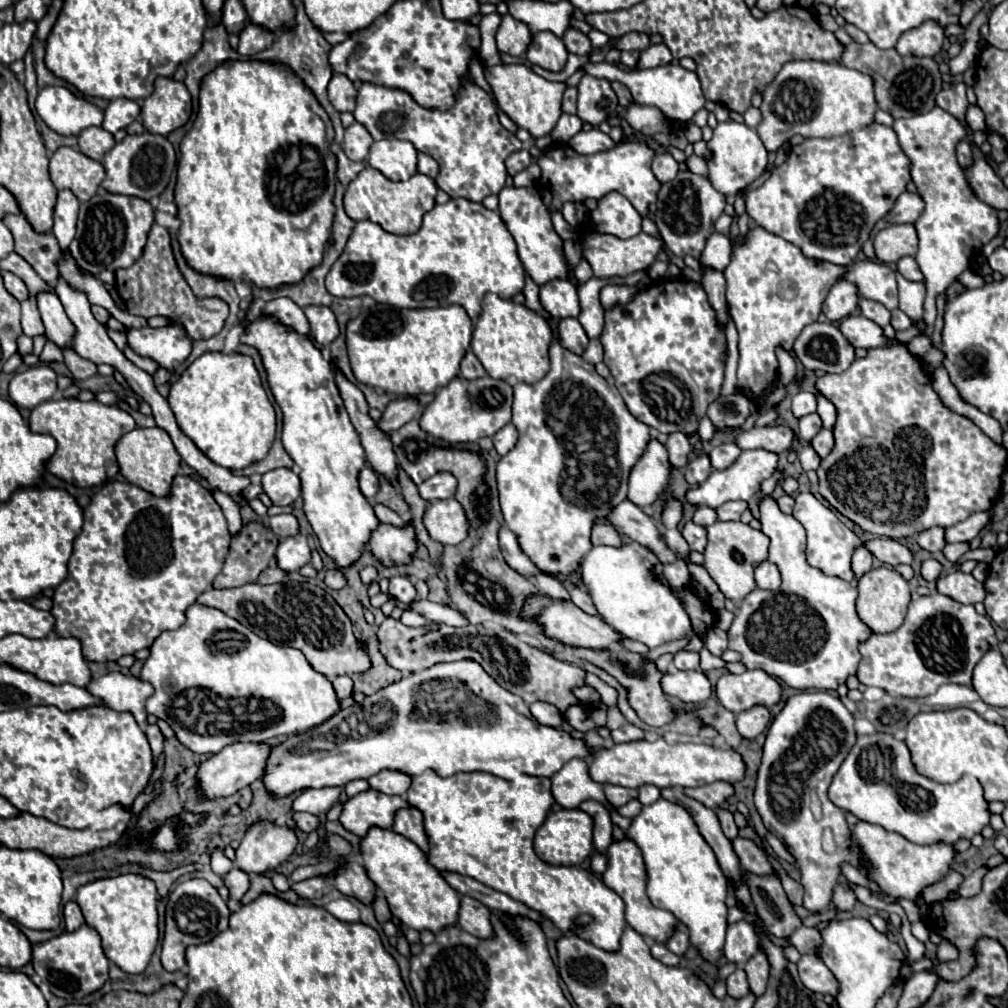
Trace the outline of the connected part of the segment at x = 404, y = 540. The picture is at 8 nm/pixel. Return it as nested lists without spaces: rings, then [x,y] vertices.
[[[408,522],[406,526],[398,528],[392,524],[380,524],[372,538],[368,540],[366,550],[384,566],[408,566],[414,560],[414,554],[418,550],[416,530],[414,524]]]

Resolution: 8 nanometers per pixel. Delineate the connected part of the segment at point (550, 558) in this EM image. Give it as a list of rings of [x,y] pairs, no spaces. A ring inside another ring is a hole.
[[[548,318],[548,324],[554,332],[554,340],[550,344],[550,372],[536,384],[514,384],[512,424],[516,426],[520,438],[516,448],[502,456],[502,460],[498,462],[496,480],[506,526],[518,536],[522,550],[542,572],[570,574],[576,568],[578,560],[582,560],[582,556],[592,550],[590,528],[594,520],[604,518],[616,504],[626,498],[630,468],[642,456],[650,440],[650,428],[628,412],[616,386],[604,380],[592,364],[560,346],[556,322],[556,318]],[[610,456],[616,458],[612,490],[608,490],[608,480],[602,480],[610,472],[610,462],[606,460]]]

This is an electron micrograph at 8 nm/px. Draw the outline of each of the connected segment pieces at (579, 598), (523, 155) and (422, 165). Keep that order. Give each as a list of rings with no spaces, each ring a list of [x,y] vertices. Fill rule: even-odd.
[[[564,582],[566,590],[570,592],[570,598],[576,606],[580,606],[580,610],[584,610],[586,614],[596,614],[596,606],[592,606],[592,598],[588,598],[588,592],[586,590],[580,590],[580,588],[574,588],[572,584]]]
[[[520,150],[520,152],[514,152],[514,154],[508,156],[508,160],[506,160],[506,170],[508,170],[510,176],[514,176],[514,174],[518,174],[520,170],[524,170],[530,162],[532,162],[532,156],[528,154],[528,150]]]
[[[418,154],[418,172],[430,176],[430,178],[436,178],[438,174],[438,162],[428,156],[428,154]]]

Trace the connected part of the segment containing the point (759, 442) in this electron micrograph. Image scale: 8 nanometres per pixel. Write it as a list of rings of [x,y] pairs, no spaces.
[[[754,426],[752,430],[742,430],[736,438],[736,444],[742,450],[766,448],[772,452],[792,450],[796,432],[790,426]]]

